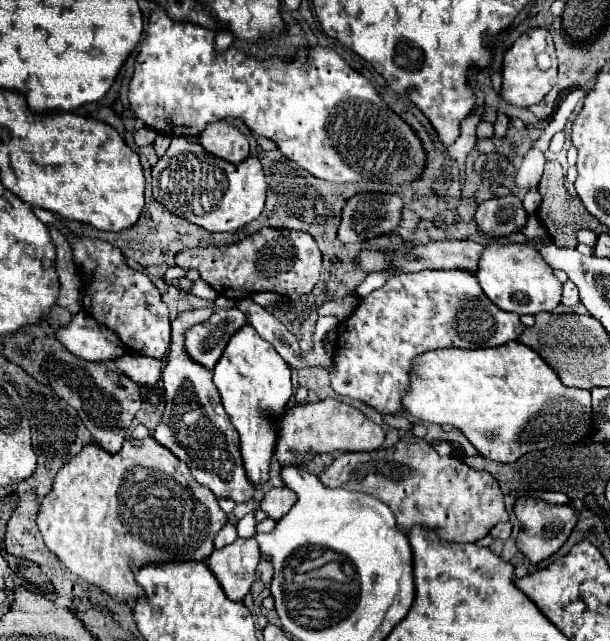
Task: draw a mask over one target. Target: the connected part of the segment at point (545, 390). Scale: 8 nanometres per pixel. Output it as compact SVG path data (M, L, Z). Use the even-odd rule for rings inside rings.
M518 340L480 350L436 348L416 356L410 368L410 390L402 398L402 406L420 422L454 426L484 458L496 462L516 462L530 450L584 442L594 432L590 390L564 386L556 372L532 348Z

